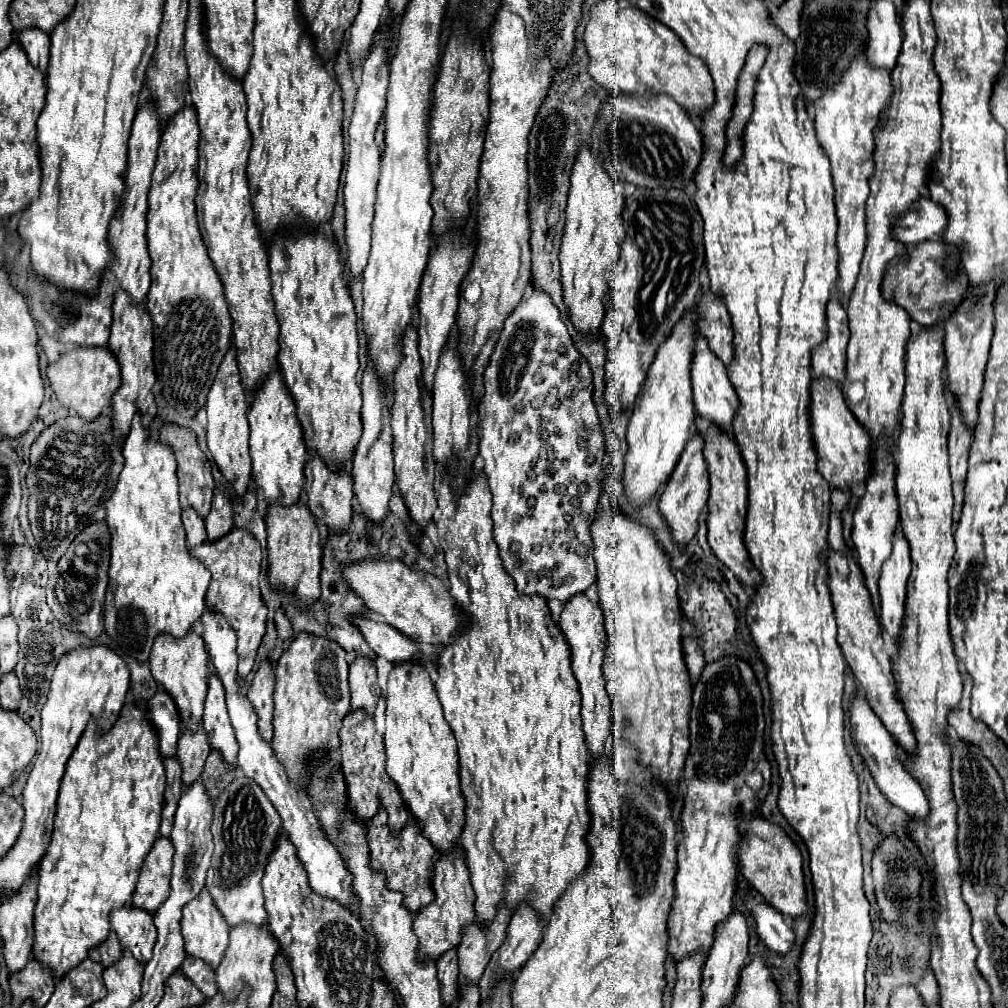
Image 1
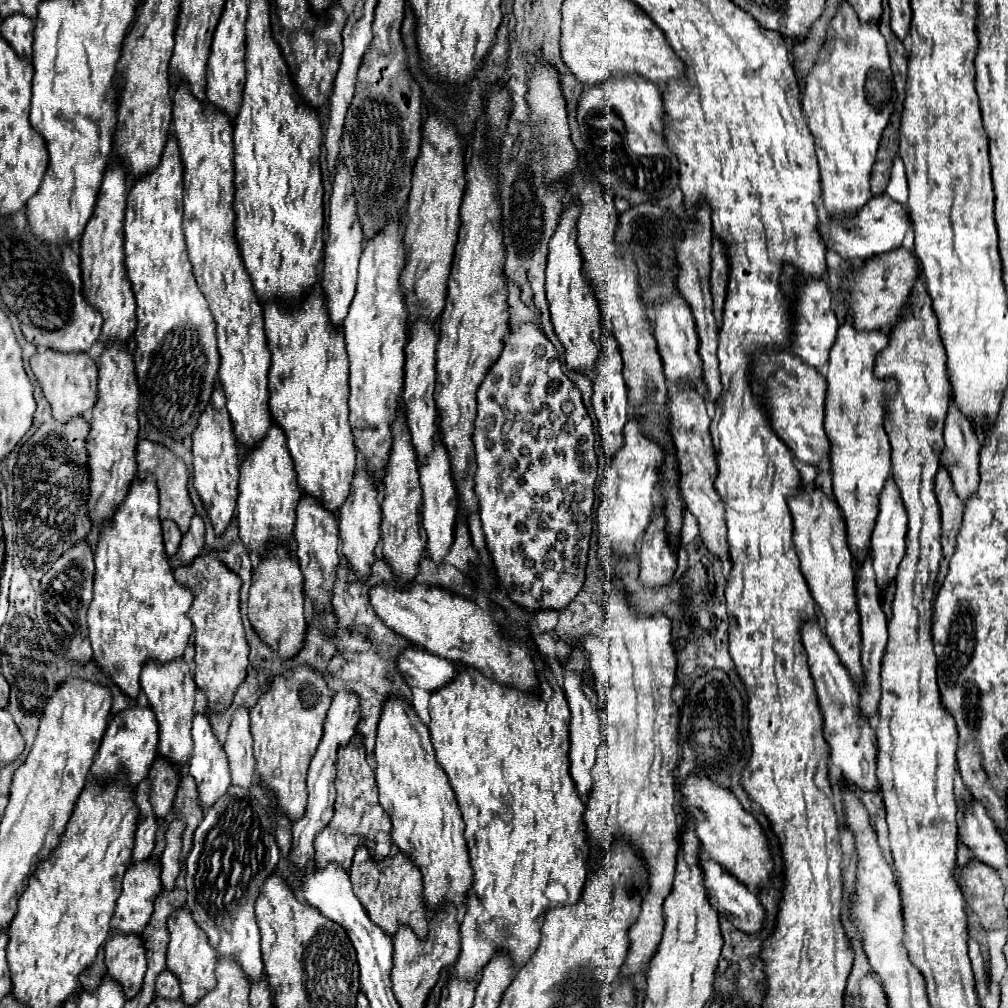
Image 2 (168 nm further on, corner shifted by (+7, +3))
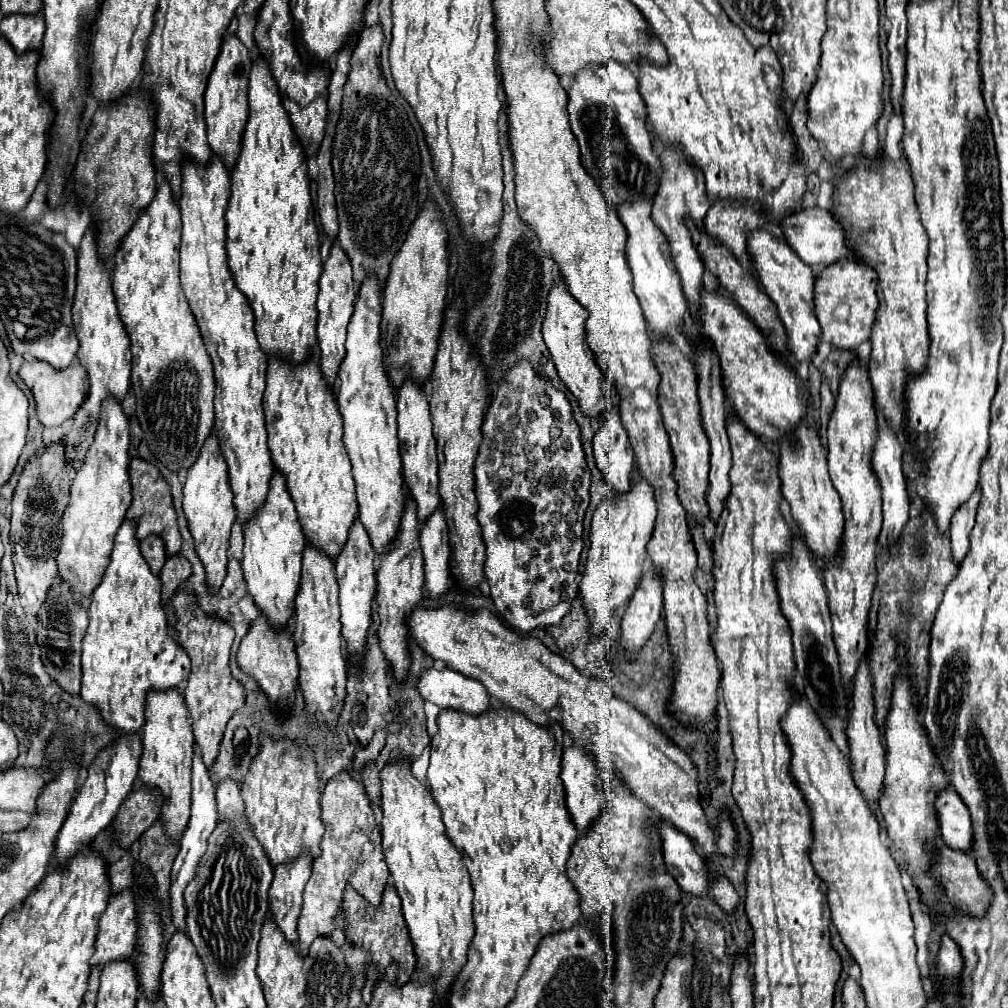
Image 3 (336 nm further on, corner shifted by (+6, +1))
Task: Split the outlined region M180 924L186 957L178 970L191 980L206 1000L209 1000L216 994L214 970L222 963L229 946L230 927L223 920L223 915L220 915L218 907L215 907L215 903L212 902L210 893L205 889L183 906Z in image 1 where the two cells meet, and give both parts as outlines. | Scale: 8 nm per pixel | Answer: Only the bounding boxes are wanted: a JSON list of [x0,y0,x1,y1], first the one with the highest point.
[[180,889,230,969],[178,956,216,1000]]

